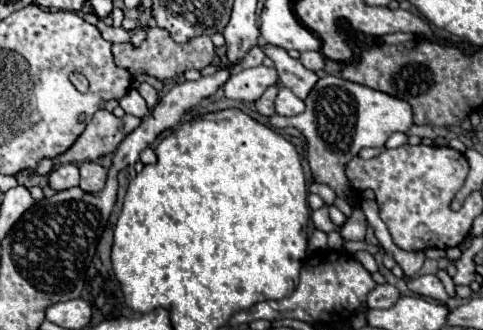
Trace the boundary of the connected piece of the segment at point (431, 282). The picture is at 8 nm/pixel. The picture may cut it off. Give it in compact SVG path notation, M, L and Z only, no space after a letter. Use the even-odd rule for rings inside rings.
M422 275L418 279L410 279L408 281L408 289L414 291L416 295L434 299L438 303L446 303L448 301L444 285L442 285L442 281L436 275Z

